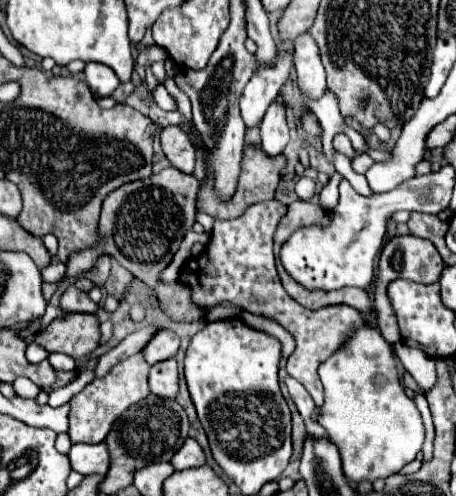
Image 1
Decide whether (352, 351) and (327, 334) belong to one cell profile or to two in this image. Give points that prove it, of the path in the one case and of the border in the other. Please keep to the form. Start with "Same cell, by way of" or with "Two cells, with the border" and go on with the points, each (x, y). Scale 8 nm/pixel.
Two cells, with the border (322, 364), (327, 358), (335, 354), (340, 347), (343, 347), (345, 342), (348, 342), (348, 339), (355, 333), (355, 330), (365, 327)

